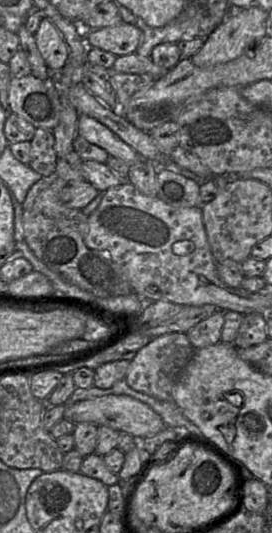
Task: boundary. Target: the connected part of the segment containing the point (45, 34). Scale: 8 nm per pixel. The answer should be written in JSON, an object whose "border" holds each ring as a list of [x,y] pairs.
{"border":[[[48,17],[42,18],[34,36],[47,67],[52,74],[58,73],[69,59],[69,48],[63,36]]]}

